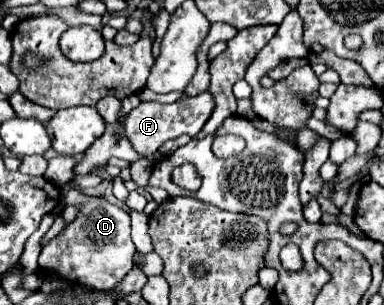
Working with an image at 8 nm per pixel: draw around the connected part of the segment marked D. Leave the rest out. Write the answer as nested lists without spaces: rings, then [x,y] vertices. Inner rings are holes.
[[[80,191],[66,193],[66,205],[76,205],[78,215],[66,227],[64,237],[54,237],[42,247],[38,267],[42,273],[54,271],[58,277],[74,285],[90,285],[96,289],[112,289],[134,267],[136,247],[130,239],[130,215],[126,209],[110,203],[102,195],[84,195]]]

